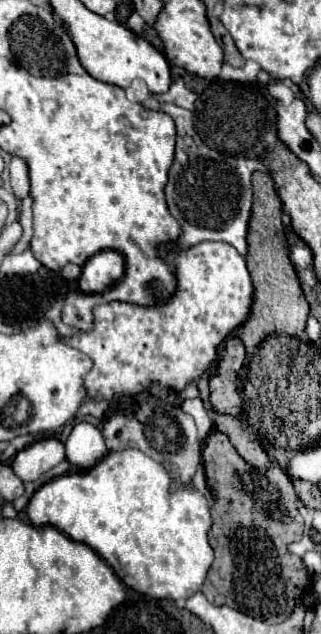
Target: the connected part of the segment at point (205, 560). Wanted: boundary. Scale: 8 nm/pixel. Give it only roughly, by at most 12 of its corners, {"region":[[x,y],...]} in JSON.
{"region":[[135,448],[47,482],[33,526],[127,588],[201,590],[211,506]]}

